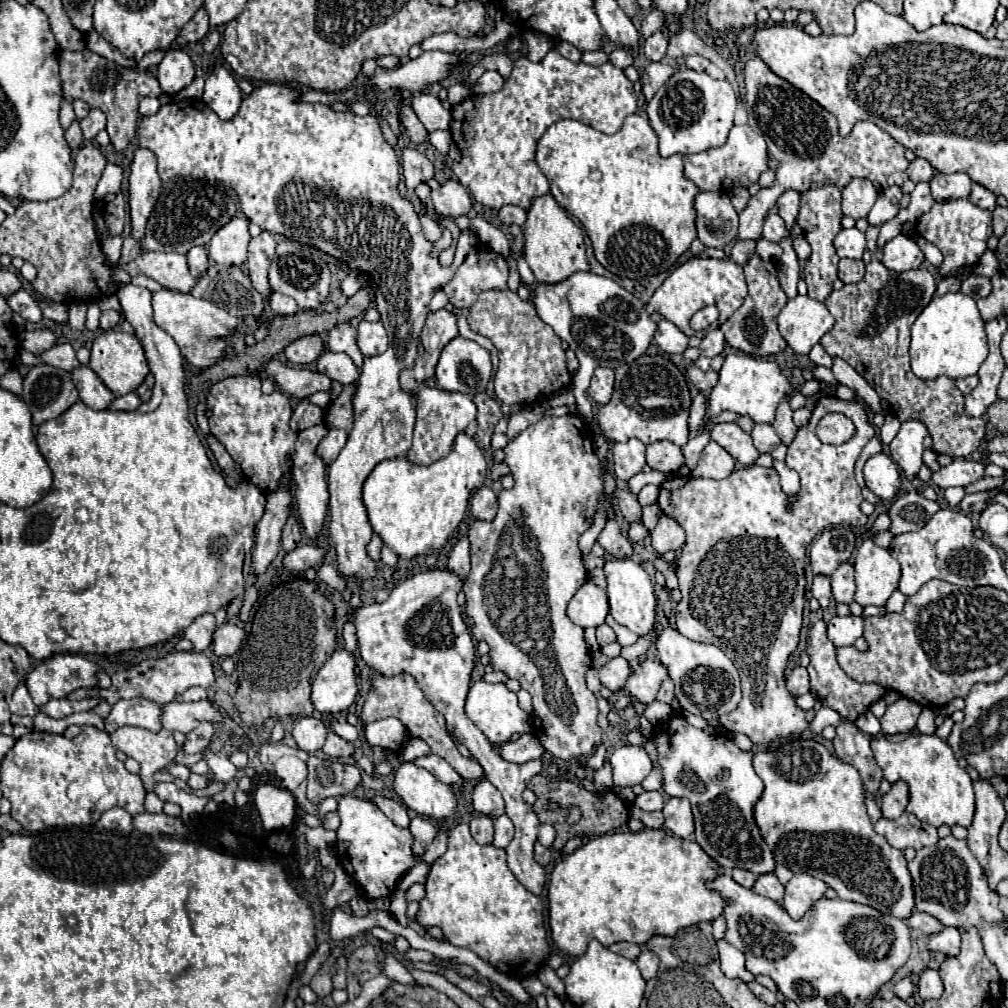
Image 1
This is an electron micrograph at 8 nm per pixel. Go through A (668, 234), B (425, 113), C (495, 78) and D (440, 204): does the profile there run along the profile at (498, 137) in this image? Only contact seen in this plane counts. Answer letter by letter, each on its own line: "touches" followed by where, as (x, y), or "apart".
A: touches (582, 123)
B: touches (450, 120)
C: touches (490, 92)
D: touches (466, 187)

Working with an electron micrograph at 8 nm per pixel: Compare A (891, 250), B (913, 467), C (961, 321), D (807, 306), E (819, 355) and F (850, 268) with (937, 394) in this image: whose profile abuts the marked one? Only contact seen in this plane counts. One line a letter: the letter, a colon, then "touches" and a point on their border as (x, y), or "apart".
A: touches (893, 269)
B: touches (919, 420)
C: touches (909, 345)
D: touches (833, 318)
E: touches (826, 350)
F: touches (860, 280)

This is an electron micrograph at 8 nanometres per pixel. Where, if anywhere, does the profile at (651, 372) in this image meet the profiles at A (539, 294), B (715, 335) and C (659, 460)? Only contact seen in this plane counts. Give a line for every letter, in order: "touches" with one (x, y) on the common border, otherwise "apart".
A: touches (630, 362)
B: apart
C: touches (665, 439)

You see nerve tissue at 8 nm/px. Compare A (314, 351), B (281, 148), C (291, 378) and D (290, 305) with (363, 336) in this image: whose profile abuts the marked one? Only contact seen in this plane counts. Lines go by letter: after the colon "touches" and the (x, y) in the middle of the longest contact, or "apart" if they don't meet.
A: apart
B: touches (387, 341)
C: apart
D: apart

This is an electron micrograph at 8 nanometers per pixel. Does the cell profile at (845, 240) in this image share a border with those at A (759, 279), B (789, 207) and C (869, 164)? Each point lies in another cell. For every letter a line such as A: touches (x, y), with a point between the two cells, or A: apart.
A: apart
B: apart
C: apart

